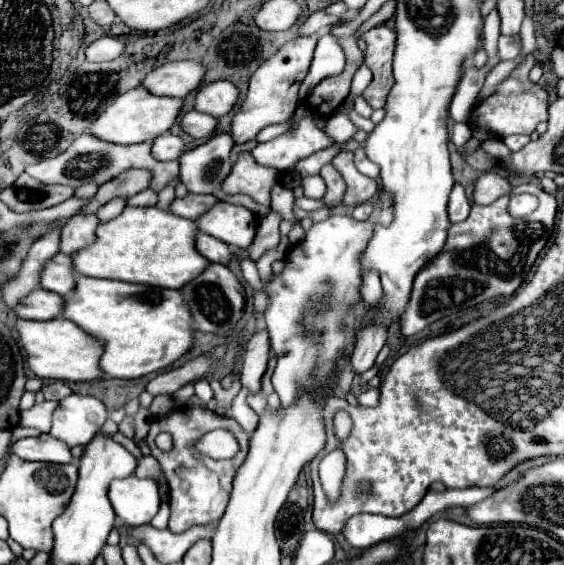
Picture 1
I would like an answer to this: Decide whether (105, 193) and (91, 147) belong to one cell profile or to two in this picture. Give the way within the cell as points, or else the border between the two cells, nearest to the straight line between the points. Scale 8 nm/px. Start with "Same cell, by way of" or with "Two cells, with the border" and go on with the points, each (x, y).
Two cells, with the border (100, 186), (102, 186), (103, 183), (109, 182), (111, 179), (117, 178), (122, 172), (125, 172), (126, 170), (146, 169), (151, 172), (150, 187)

